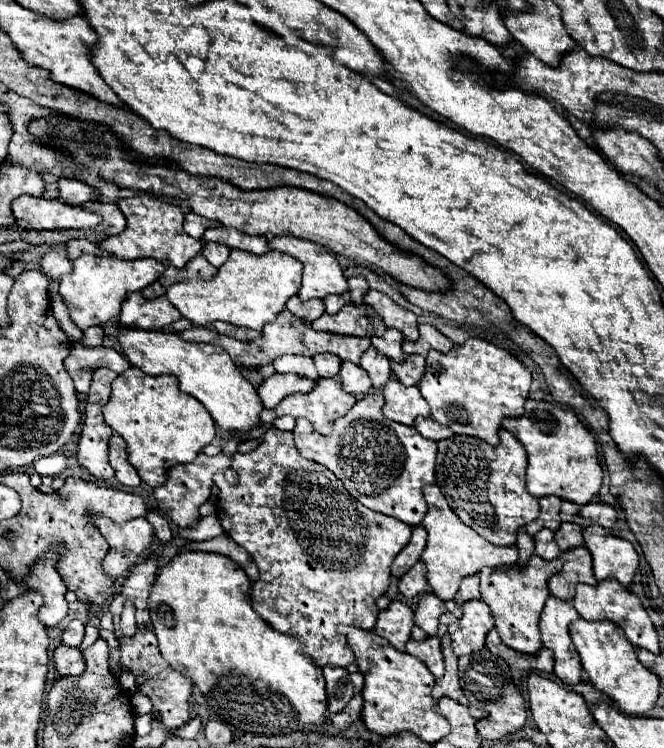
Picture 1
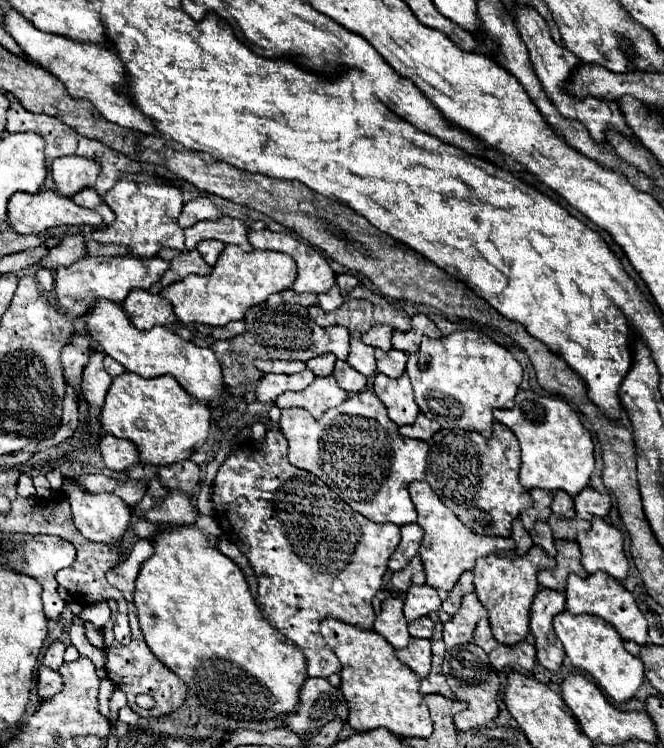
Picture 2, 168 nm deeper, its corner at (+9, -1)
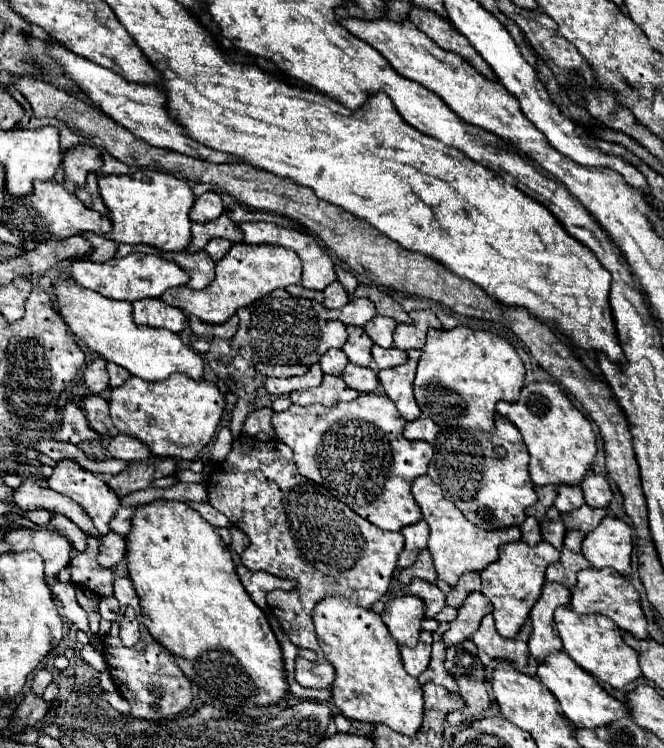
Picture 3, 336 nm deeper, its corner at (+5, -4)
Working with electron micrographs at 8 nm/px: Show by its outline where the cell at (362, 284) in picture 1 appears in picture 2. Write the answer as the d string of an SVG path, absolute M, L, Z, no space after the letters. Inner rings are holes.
M338 274L338 276L336 276L336 284L340 286L342 296L348 296L348 294L352 292L352 288L360 284L360 280L358 280L354 274Z

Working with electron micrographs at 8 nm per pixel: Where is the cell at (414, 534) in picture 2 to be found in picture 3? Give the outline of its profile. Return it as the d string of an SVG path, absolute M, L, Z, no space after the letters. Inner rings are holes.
M424 519L402 529L402 535L406 537L406 545L404 545L404 551L400 553L400 559L398 559L400 567L410 567L416 561L418 553L422 549L426 549L428 533L430 533L430 529L428 529L428 523L424 523Z

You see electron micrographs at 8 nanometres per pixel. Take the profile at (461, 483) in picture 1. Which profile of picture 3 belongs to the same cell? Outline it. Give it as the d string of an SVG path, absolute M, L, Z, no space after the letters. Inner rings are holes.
M496 419L494 431L480 429L442 429L434 439L434 457L428 465L428 477L438 483L446 495L480 529L520 525L526 519L524 509L538 501L528 475L528 449L514 423Z

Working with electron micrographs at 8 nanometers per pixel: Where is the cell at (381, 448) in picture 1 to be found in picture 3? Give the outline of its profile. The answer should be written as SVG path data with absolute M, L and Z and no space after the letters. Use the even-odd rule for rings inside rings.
M364 393L354 401L336 403L332 407L324 407L320 403L312 403L306 407L290 405L286 411L272 415L276 439L286 443L294 451L294 463L298 467L298 473L326 487L338 501L342 501L354 513L384 531L400 531L402 527L420 521L422 513L420 507L414 503L410 485L416 477L426 475L428 463L434 455L434 449L428 441L408 441L402 437L404 423L406 419L398 413L392 399L376 393Z

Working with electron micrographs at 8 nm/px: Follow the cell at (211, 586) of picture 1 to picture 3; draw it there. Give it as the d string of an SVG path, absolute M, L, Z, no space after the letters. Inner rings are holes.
M158 499L146 505L138 505L136 507L136 515L132 517L132 531L126 535L126 561L128 561L128 575L132 579L132 585L140 597L140 607L142 607L142 623L148 627L148 631L152 633L152 637L164 645L168 651L172 651L176 655L176 663L178 667L184 671L184 675L198 685L204 693L208 693L212 699L216 699L222 705L228 707L238 707L238 705L246 705L246 707L266 707L272 705L280 699L286 697L288 693L288 683L284 679L284 667L282 667L282 651L280 645L266 621L266 615L262 609L258 609L250 595L246 595L238 575L236 575L236 565L232 561L232 553L230 549L224 545L224 541L220 539L220 535L216 533L216 529L200 517L198 511L192 511L192 507L188 507L182 501L166 501L166 499Z

